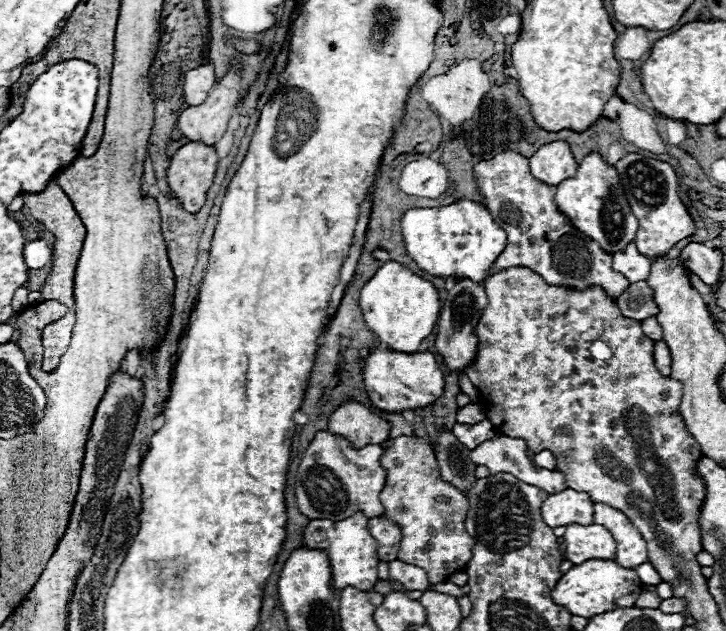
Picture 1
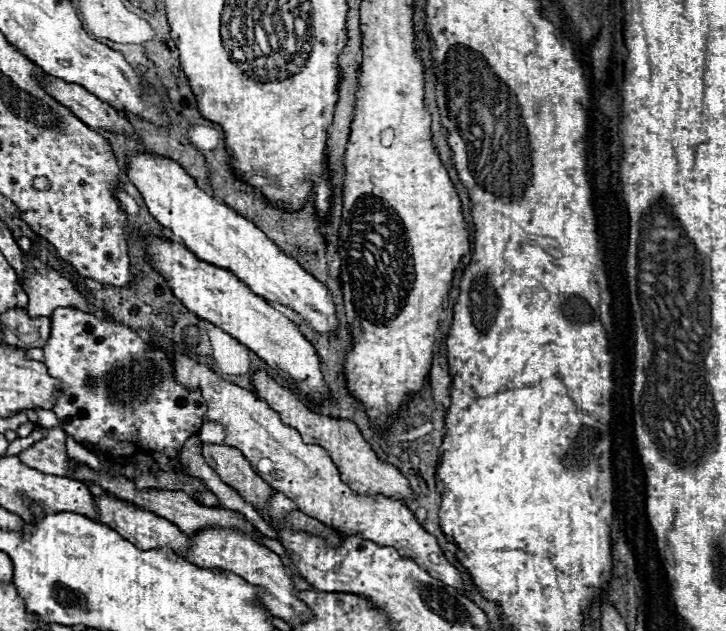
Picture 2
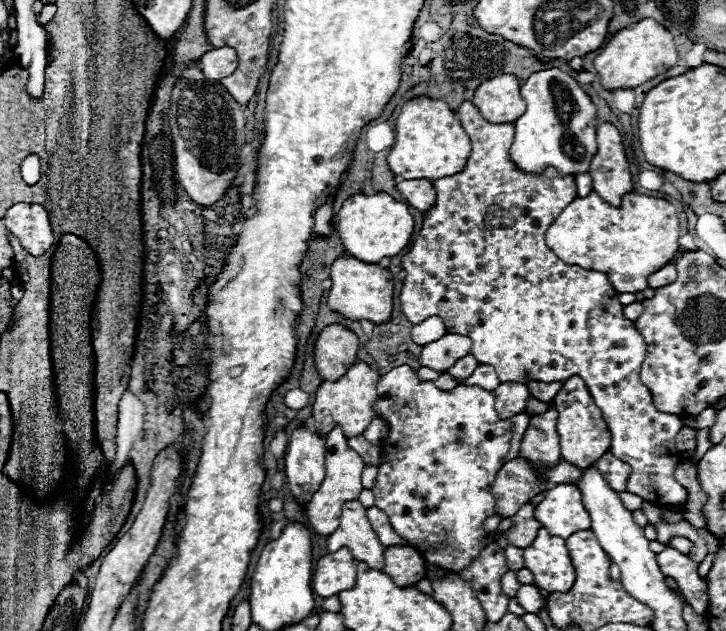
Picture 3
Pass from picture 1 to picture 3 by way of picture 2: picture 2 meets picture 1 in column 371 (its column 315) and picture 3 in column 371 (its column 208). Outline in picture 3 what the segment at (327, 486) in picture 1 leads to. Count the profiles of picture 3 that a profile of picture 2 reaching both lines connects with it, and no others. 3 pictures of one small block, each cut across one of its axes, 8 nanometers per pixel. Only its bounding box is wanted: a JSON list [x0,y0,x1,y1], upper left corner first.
[312,362,378,438]

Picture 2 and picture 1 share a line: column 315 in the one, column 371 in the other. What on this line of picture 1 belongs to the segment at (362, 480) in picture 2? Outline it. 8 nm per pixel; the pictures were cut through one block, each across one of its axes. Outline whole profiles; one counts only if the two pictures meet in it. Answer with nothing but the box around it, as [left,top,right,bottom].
[328,400,390,448]

